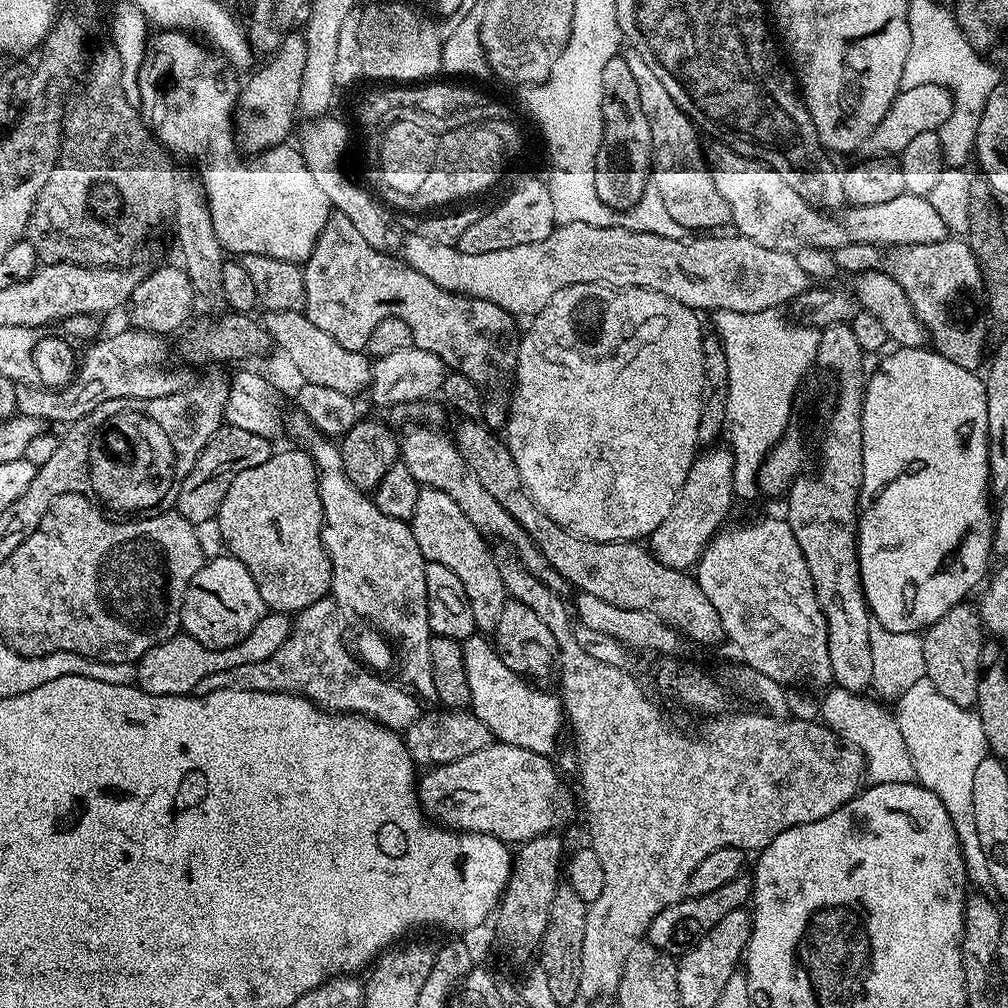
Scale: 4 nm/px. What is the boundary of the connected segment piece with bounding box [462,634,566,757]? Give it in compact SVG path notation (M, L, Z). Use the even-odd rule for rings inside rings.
M477 634L462 643L466 682L470 682L470 711L492 731L499 743L522 746L522 750L534 750L534 754L551 757L560 736L560 727L566 724L559 695L555 691L543 692L540 689L543 687L510 670L487 635Z

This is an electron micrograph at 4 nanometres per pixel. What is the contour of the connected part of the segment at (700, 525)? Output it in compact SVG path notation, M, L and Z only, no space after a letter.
M712 446L701 451L690 466L690 474L676 499L676 505L666 514L666 522L658 526L650 537L650 551L658 562L671 568L688 570L699 561L713 536L725 527L724 519L732 508L734 493L732 475L734 460L727 447Z

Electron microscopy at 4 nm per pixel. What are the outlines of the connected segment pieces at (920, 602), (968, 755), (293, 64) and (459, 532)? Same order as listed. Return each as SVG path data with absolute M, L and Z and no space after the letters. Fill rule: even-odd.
M931 347L922 348L901 348L889 351L883 357L884 361L880 364L880 369L876 373L869 375L866 380L864 389L864 409L860 417L862 418L862 466L864 467L864 481L862 482L862 490L860 491L860 510L856 522L856 553L860 559L860 581L864 587L864 600L868 604L869 613L877 624L881 624L886 630L891 632L915 632L923 633L934 622L938 622L938 618L942 618L946 614L946 610L950 610L956 604L963 604L969 599L968 595L981 587L982 581L989 575L988 559L993 559L992 551L992 530L994 527L994 508L988 505L988 496L990 497L990 481L988 478L988 423L986 422L986 390L981 377L977 375L973 369L958 366L958 362L950 362L950 358L946 358L940 352L933 350Z
M925 678L914 682L914 686L895 701L894 715L898 730L902 730L906 750L910 750L910 762L914 762L915 783L936 794L942 806L946 806L954 834L958 834L969 881L980 887L977 889L987 889L990 870L986 867L986 856L982 854L982 842L978 842L974 823L974 773L982 758L990 752L979 711L950 702L946 694L938 694L935 686Z
M292 30L285 35L269 64L264 64L260 69L257 67L251 73L252 77L244 84L244 89L239 89L236 106L234 109L234 144L247 154L259 154L265 148L276 148L285 143L292 132L292 123L298 117L300 106L300 91L302 90L302 69L306 66L306 42L299 31Z
M427 486L420 489L410 527L414 542L418 542L418 550L422 550L427 563L441 564L454 570L454 575L462 581L466 590L466 598L470 598L470 610L474 610L477 629L484 634L491 633L504 609L506 593L502 574L496 565L497 557L492 556L488 549L489 541L484 533L478 531L474 522L462 514L462 510L458 510L458 502L454 502L454 498L442 494L442 490Z

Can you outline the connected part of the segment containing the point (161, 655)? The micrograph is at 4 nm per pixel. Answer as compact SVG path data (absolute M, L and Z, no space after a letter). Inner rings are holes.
M269 611L246 639L229 648L207 648L193 636L177 634L154 646L142 659L135 661L135 687L155 696L187 696L195 693L198 682L202 682L202 678L210 678L210 674L273 659L291 630L292 620L285 613Z

